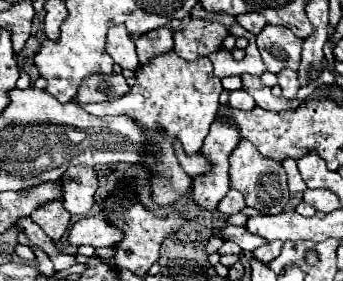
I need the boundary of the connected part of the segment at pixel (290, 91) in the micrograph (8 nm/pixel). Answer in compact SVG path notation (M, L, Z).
M283 69L283 73L277 75L279 79L279 87L283 89L283 95L287 99L293 99L299 91L299 81L297 81L297 73L293 69Z

